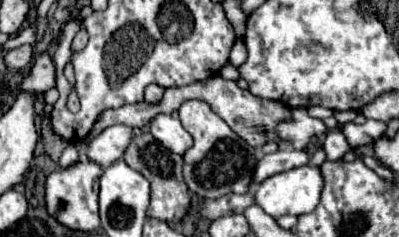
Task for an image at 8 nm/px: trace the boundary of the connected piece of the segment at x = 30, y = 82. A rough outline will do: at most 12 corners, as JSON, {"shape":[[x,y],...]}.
{"shape":[[41,54],[21,90],[43,94],[55,86],[51,54]]}

